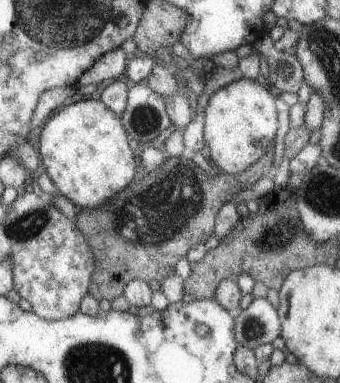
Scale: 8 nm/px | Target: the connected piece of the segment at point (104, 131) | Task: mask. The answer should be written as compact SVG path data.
M79 97L75 98L71 106L55 114L46 124L42 132L40 150L45 167L61 193L75 205L80 205L82 208L101 207L103 202L108 201L113 194L123 190L133 180L137 160L129 148L128 132L124 124L121 124L121 120L121 116L107 108L102 100Z

